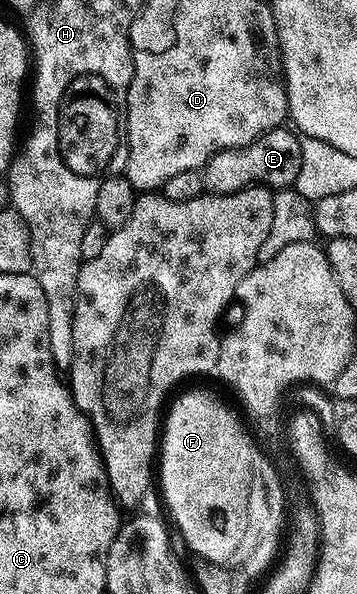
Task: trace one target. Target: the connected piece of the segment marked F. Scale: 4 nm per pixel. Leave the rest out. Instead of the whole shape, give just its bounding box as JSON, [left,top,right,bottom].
[158,388,247,564]

